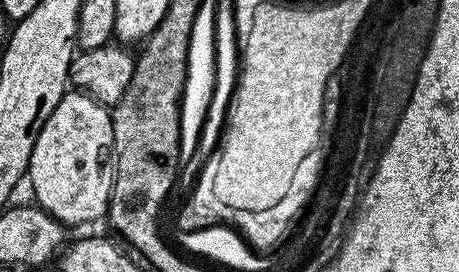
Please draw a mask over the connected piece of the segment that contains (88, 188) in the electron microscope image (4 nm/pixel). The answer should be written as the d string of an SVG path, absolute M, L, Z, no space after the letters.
M76 89L66 90L64 97L59 101L59 105L55 105L55 113L51 113L51 117L47 117L47 125L43 125L43 129L39 129L39 137L35 137L35 149L31 149L31 161L29 162L29 170L27 172L27 183L33 186L33 195L36 206L42 207L44 211L56 217L62 225L70 225L69 223L93 223L96 219L104 220L109 210L109 195L113 192L113 175L111 174L111 156L113 154L113 116L110 108L104 103L97 102L90 95L86 95L83 91Z

